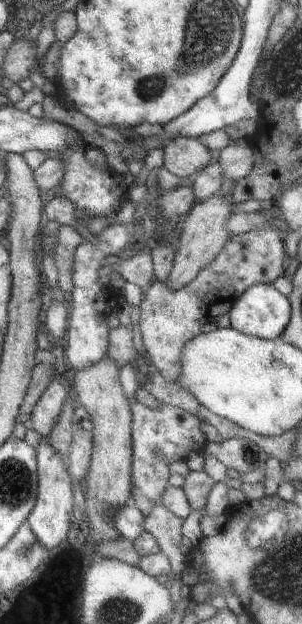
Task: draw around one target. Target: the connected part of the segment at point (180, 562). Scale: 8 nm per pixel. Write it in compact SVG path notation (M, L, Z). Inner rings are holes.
M157 503L152 512L144 519L144 529L155 537L160 551L168 557L172 575L180 575L187 567L186 556L181 552L182 520L167 506Z

